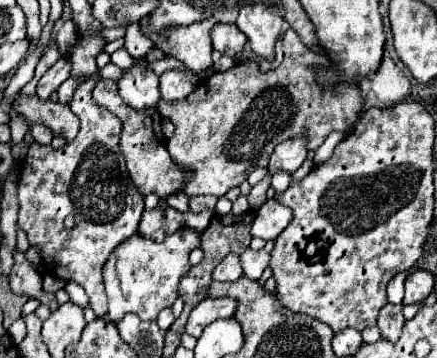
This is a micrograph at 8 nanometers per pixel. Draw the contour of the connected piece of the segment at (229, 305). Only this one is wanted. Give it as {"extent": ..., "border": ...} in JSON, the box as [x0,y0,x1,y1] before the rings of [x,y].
{"extent":[184,298,236,338],"border":[[[206,298],[190,312],[184,332],[198,338],[210,322],[220,318],[230,318],[234,310],[236,310],[236,302],[232,298]]]}

